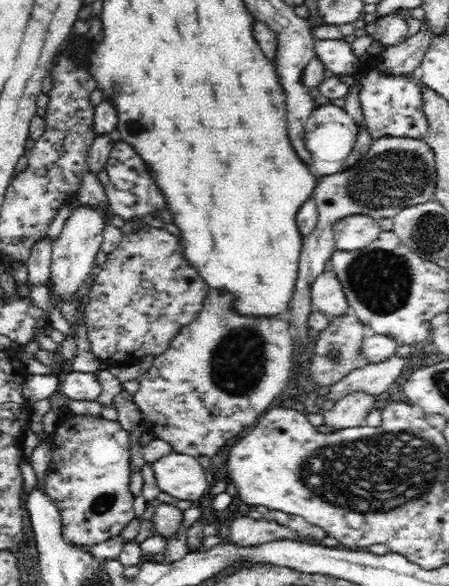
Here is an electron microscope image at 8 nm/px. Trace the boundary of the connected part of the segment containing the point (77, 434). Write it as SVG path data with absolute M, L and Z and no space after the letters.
M67 413L61 414L57 418L57 427L49 436L51 445L51 464L47 470L47 482L45 482L44 491L47 493L48 499L57 507L60 514L60 532L69 543L80 545L81 547L103 543L112 536L120 535L122 528L135 517L135 510L133 509L133 493L129 489L129 482L131 482L131 446L127 446L127 430L123 430L123 426L119 422L113 420L105 420L99 414L78 414Z

